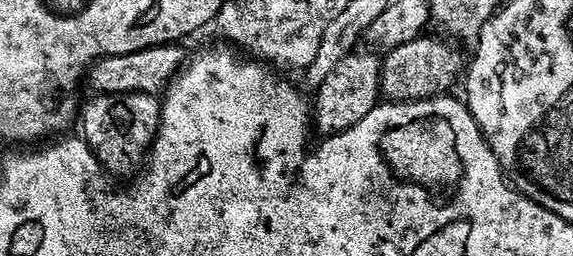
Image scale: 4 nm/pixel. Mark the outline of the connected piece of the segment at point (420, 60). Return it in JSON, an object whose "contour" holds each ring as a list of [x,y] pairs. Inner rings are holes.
{"contour":[[[418,37],[384,52],[381,65],[381,95],[394,103],[414,103],[417,99],[435,99],[446,94],[463,71],[463,59],[452,42]]]}

